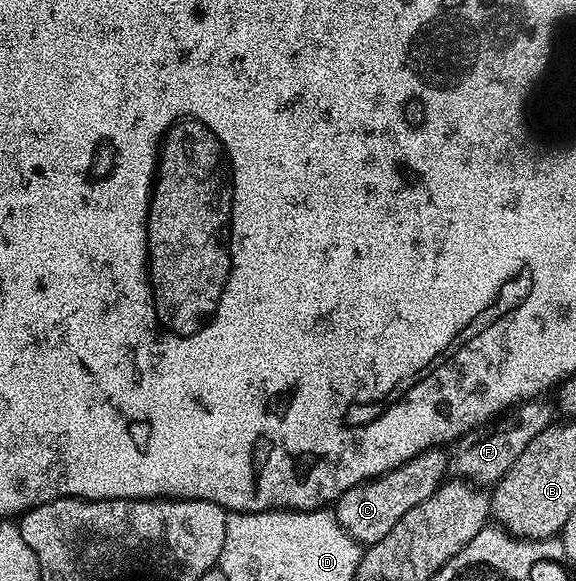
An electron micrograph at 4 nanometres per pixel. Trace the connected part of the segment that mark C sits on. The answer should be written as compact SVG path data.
M442 447L430 448L428 452L409 458L409 462L397 466L391 472L345 490L345 494L341 494L333 504L336 520L359 545L370 546L381 542L381 538L385 538L385 534L389 534L389 530L401 522L404 514L409 514L413 506L425 502L425 498L438 490L448 472L448 453Z

